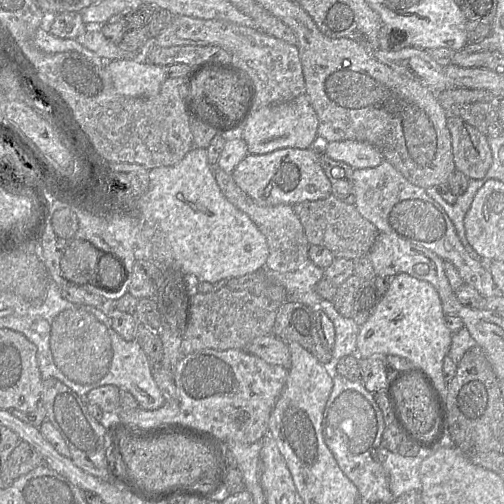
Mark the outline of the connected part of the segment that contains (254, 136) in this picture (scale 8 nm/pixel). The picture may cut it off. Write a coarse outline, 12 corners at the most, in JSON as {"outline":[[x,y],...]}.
{"outline":[[306,94],[253,111],[235,138],[249,154],[308,149],[318,117]]}

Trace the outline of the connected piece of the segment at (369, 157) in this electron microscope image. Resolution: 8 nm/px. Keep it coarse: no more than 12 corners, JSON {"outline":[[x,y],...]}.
{"outline":[[355,140],[327,143],[324,153],[354,170],[385,161],[377,148]]}

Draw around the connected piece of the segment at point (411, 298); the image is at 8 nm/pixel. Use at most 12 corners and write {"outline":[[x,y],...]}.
{"outline":[[401,273],[359,327],[359,358],[395,355],[446,400],[452,335],[436,289]]}

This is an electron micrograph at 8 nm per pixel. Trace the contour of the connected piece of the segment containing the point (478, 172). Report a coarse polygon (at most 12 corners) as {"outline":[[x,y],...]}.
{"outline":[[448,116],[456,170],[482,179],[492,165],[488,137]]}

